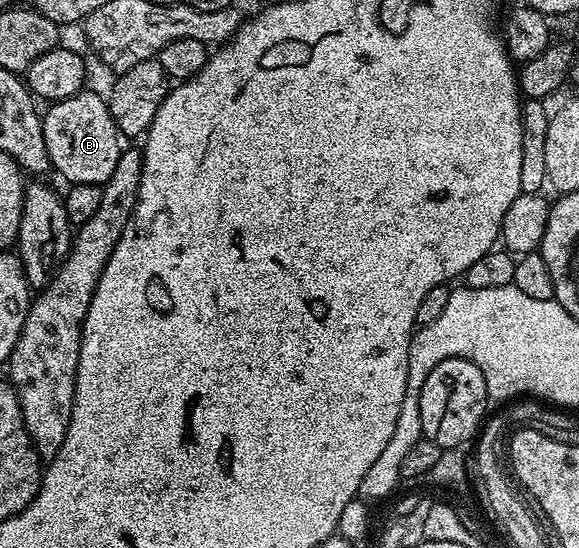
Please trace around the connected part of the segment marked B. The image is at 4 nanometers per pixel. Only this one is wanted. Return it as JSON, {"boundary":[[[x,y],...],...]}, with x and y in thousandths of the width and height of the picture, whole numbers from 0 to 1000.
{"boundary":[[[149,162],[135,166],[126,177],[105,181],[86,190],[73,212],[78,272],[88,288],[90,307],[104,312],[117,336],[181,336],[202,308],[202,286],[209,274],[209,241],[192,212],[187,182],[162,173]]]}

